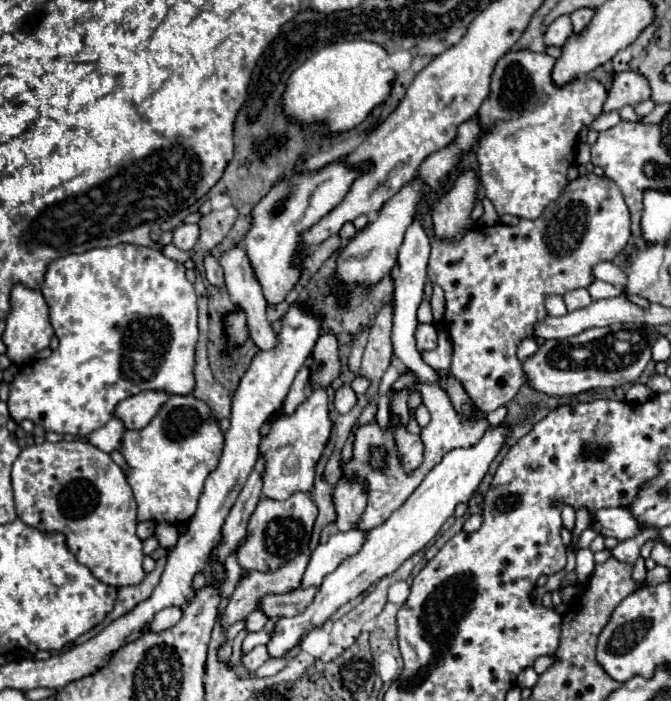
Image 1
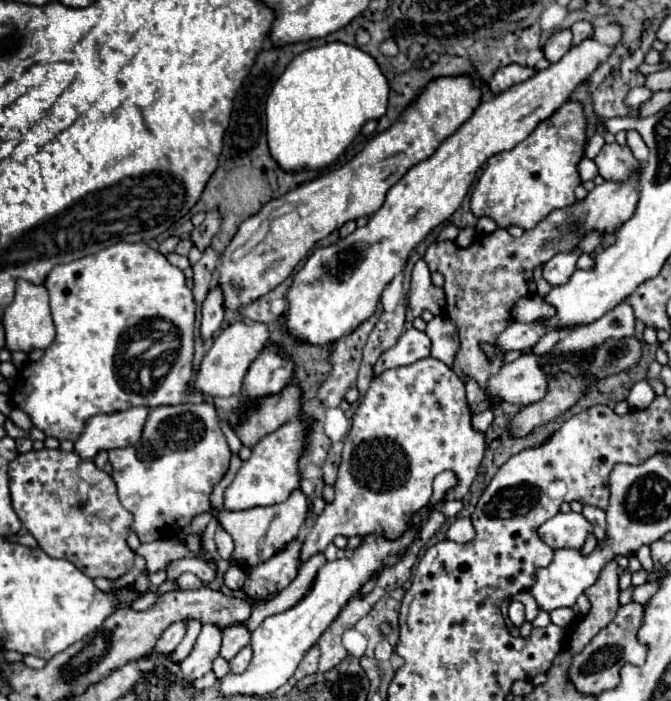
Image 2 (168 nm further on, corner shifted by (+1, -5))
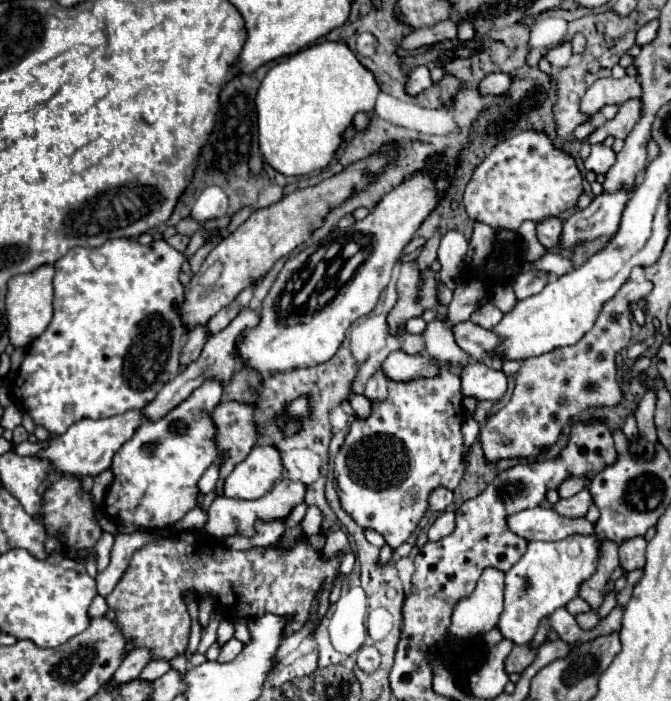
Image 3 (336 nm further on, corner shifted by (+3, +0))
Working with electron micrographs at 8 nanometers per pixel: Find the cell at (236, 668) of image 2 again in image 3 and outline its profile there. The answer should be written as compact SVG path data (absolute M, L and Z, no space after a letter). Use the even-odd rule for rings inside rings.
M231 638L231 640L221 648L221 654L219 654L217 662L231 662L241 650L243 650L243 642L239 642L237 638Z

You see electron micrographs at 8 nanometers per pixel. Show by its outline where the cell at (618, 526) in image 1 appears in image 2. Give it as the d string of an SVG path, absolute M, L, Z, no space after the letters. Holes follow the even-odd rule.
M557 513L549 521L537 527L537 533L545 545L551 549L559 547L569 547L569 549L579 549L583 547L587 533L591 531L591 523L581 515L581 513Z

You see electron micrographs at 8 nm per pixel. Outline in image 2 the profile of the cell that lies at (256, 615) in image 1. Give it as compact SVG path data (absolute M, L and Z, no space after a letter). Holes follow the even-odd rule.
M239 625L239 627L229 627L225 629L225 637L221 641L221 657L223 659L233 659L241 647L249 645L249 639L251 639L251 633L247 631L245 625Z

